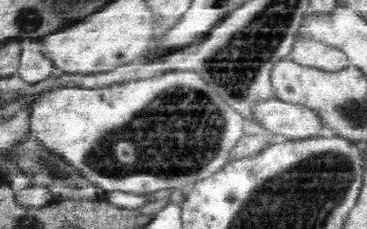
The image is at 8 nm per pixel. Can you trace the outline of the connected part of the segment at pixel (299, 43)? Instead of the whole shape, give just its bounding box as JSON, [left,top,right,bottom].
[288,39,351,72]

